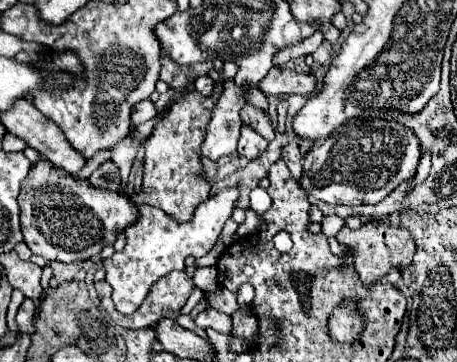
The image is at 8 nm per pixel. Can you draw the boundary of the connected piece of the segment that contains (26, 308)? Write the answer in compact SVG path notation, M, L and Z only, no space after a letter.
M26 298L26 300L20 304L18 314L16 314L16 324L18 324L18 330L20 330L20 332L34 334L32 316L34 316L34 302L32 302L30 298Z

